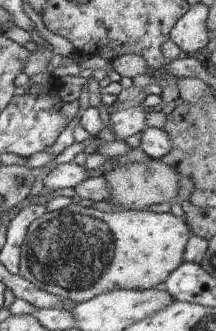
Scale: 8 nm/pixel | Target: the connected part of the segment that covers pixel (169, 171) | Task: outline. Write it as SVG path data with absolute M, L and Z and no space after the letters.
M151 158L148 163L121 164L120 167L109 170L105 177L110 185L108 200L118 209L144 210L145 207L150 207L154 203L166 201L174 203L178 199L178 191L180 191L181 172L179 169Z

